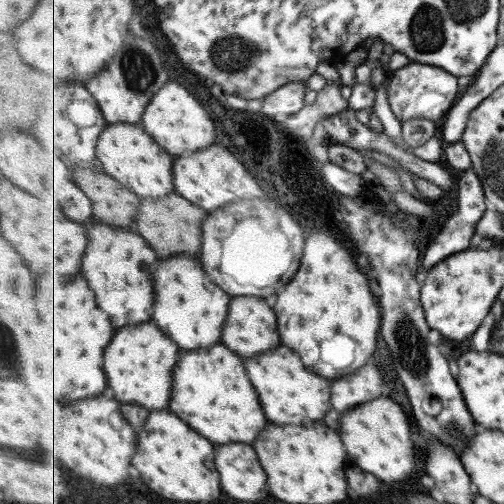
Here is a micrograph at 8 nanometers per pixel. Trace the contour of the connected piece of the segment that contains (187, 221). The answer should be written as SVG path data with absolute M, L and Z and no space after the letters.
M177 192L169 194L167 198L159 198L159 200L142 198L136 219L136 230L153 247L153 250L158 252L159 259L167 260L179 254L199 257L204 238L203 224L206 222L207 215L205 208L193 204L191 200L187 200Z

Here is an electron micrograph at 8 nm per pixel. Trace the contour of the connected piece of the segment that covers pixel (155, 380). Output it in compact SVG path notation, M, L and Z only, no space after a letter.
M157 324L121 328L115 334L103 358L105 358L109 386L113 388L117 400L143 406L147 410L165 410L171 406L173 370L179 362L179 346L177 342L167 338L157 328Z

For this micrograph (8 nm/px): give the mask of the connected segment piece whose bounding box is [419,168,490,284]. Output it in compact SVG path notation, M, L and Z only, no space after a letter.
M467 169L458 183L458 210L446 220L440 233L430 242L424 252L423 270L419 272L419 282L421 282L421 284L425 282L427 272L436 264L443 262L443 260L447 260L447 258L453 256L453 254L467 250L467 248L473 245L473 237L475 233L477 233L477 224L479 220L483 218L485 211L490 207L490 203L486 198L485 187L483 187L483 181L481 181L481 177L477 175L475 169Z

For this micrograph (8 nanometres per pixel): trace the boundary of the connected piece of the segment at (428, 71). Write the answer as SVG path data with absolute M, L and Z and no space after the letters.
M409 62L392 72L387 82L389 104L403 123L413 118L425 118L438 123L447 116L459 97L459 78L435 65Z

